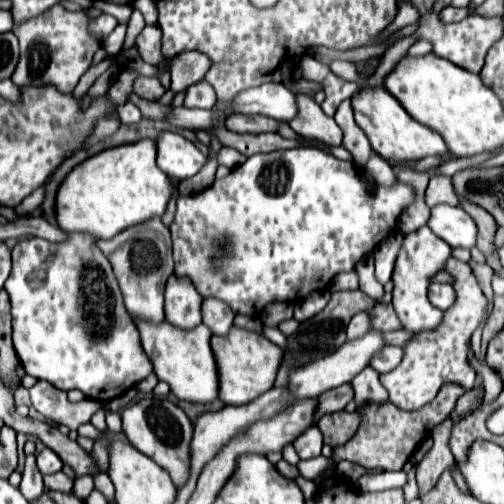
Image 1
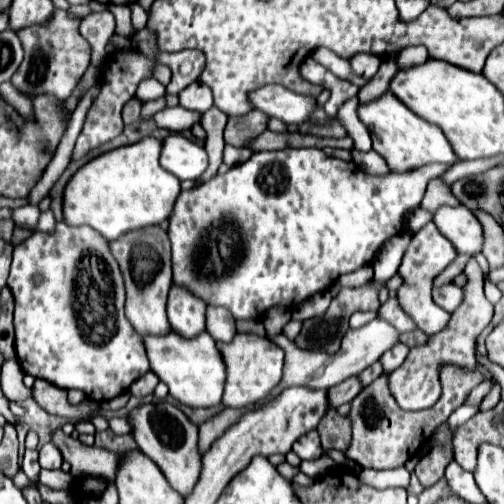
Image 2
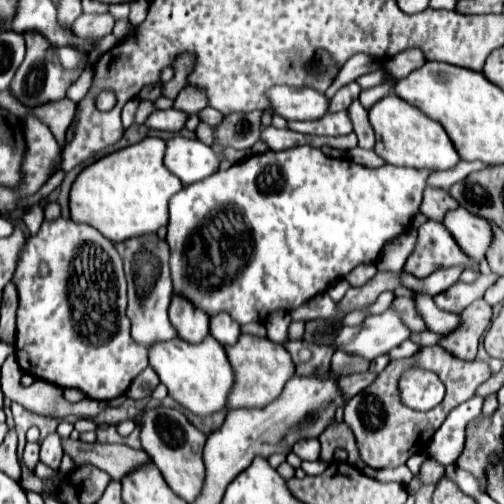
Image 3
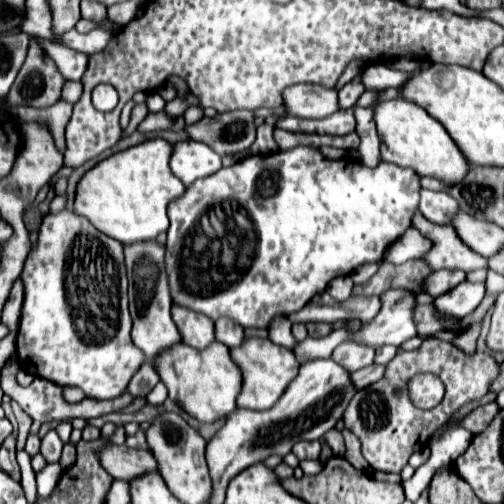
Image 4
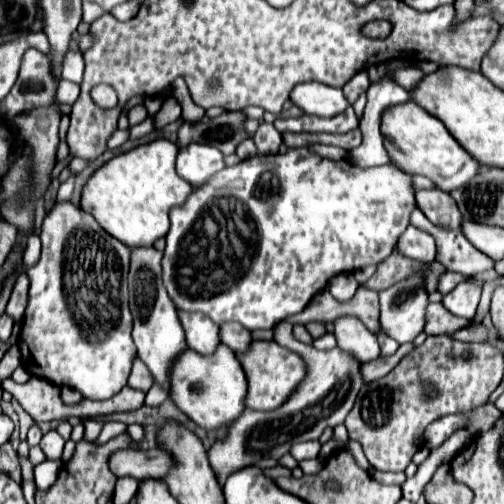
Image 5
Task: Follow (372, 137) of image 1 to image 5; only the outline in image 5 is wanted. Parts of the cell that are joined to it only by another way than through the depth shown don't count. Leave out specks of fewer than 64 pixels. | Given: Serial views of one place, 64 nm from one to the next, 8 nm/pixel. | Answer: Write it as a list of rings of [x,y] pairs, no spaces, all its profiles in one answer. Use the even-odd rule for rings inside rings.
[[[408,100],[408,104],[396,104],[392,108],[386,108],[382,116],[382,132],[386,152],[394,166],[410,174],[428,176],[444,192],[468,184],[478,174],[480,164],[454,140],[454,136],[438,118],[430,116],[412,100]]]

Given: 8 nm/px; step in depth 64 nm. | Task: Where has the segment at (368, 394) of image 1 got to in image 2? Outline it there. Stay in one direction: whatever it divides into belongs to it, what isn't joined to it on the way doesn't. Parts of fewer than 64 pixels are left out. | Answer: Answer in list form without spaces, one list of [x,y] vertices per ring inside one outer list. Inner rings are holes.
[[[376,362],[376,364],[368,366],[362,374],[358,374],[358,376],[360,376],[360,384],[362,384],[362,388],[370,386],[370,384],[380,376],[380,374],[382,374],[382,366],[380,366],[380,362]]]

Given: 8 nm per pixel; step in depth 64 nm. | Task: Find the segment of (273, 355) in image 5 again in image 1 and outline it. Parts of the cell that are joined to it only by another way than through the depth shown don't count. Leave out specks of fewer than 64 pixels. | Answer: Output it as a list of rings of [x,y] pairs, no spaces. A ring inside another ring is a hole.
[[[234,326],[228,336],[212,336],[212,352],[216,356],[216,366],[220,372],[220,400],[224,404],[248,404],[274,386],[282,360],[282,348],[272,344],[262,334]]]

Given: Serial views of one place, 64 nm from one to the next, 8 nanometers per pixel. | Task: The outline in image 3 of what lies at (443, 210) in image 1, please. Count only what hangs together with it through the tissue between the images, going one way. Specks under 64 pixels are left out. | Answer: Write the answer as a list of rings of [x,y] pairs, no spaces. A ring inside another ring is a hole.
[[[456,208],[444,216],[442,224],[452,232],[452,238],[464,248],[466,256],[472,256],[472,260],[484,258],[492,242],[492,228],[484,218],[472,216],[466,208]]]

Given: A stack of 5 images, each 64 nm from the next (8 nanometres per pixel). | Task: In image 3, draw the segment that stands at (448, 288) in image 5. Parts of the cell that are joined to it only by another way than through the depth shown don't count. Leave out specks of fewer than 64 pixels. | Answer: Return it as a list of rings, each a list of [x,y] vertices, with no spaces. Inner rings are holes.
[[[456,266],[448,268],[448,270],[438,269],[434,271],[432,276],[428,276],[426,280],[416,280],[414,276],[408,276],[408,274],[402,274],[400,276],[400,284],[404,286],[404,288],[410,288],[410,290],[414,290],[414,292],[426,292],[426,294],[440,294],[442,290],[446,290],[446,288],[450,288],[458,278],[454,278],[454,270],[458,270],[458,272],[462,272],[464,268],[462,266]]]

